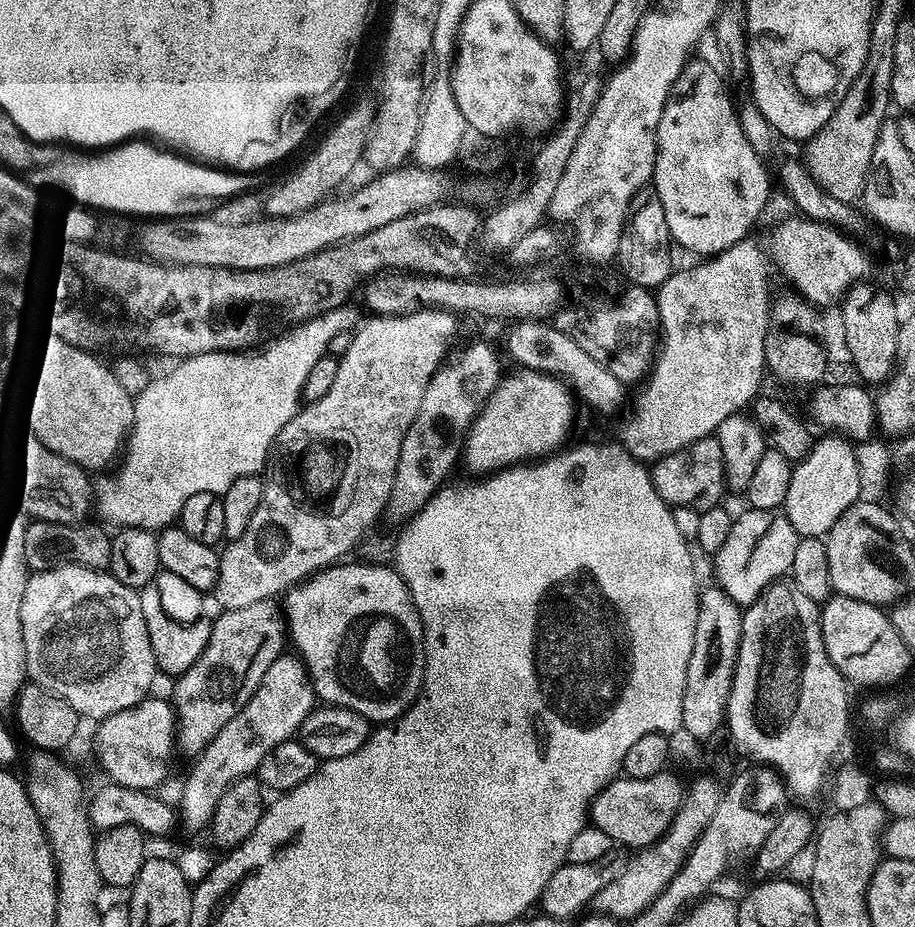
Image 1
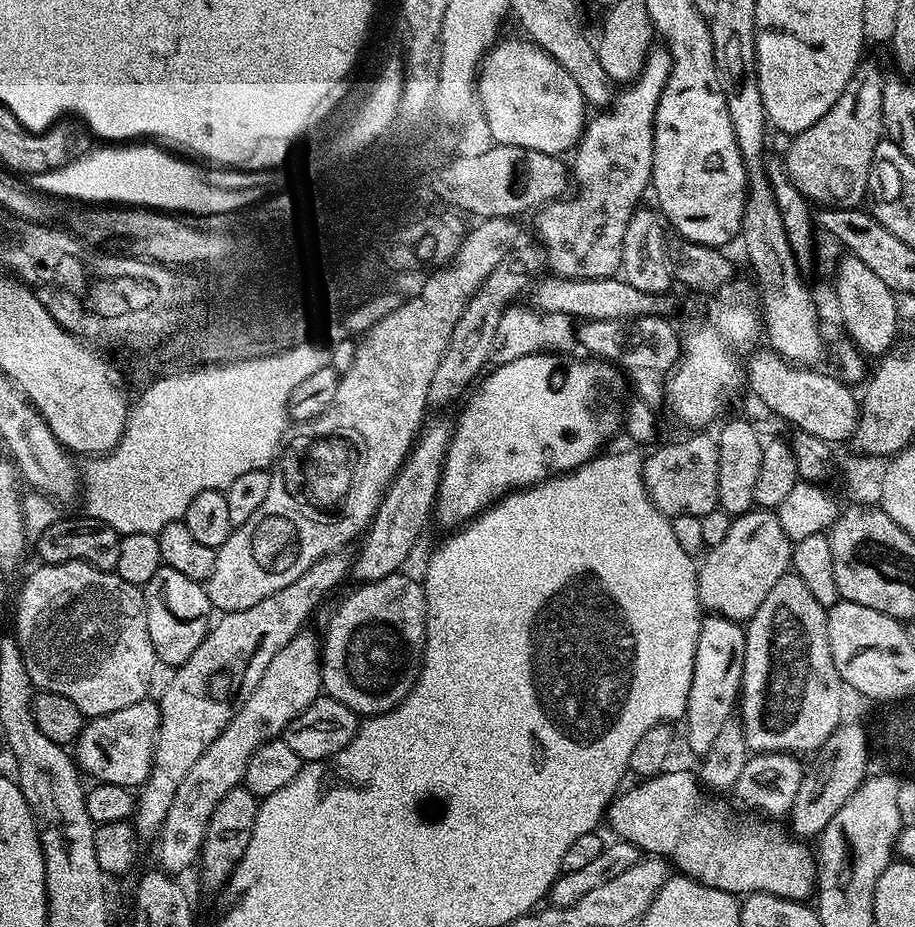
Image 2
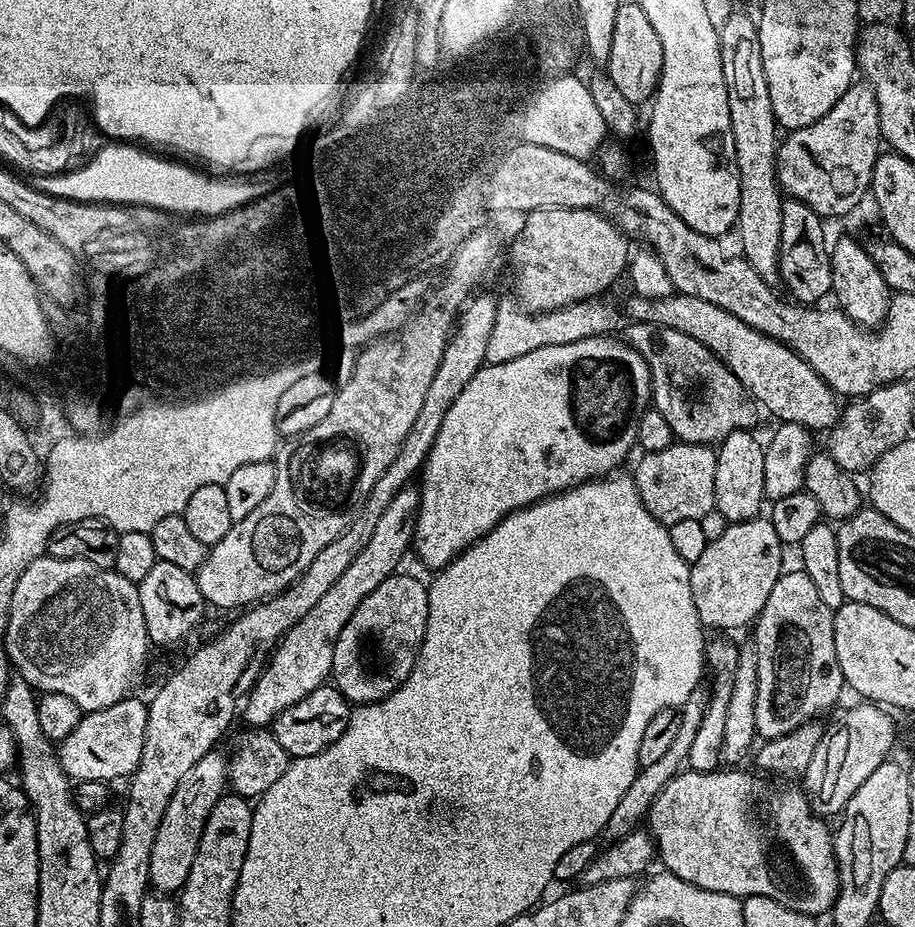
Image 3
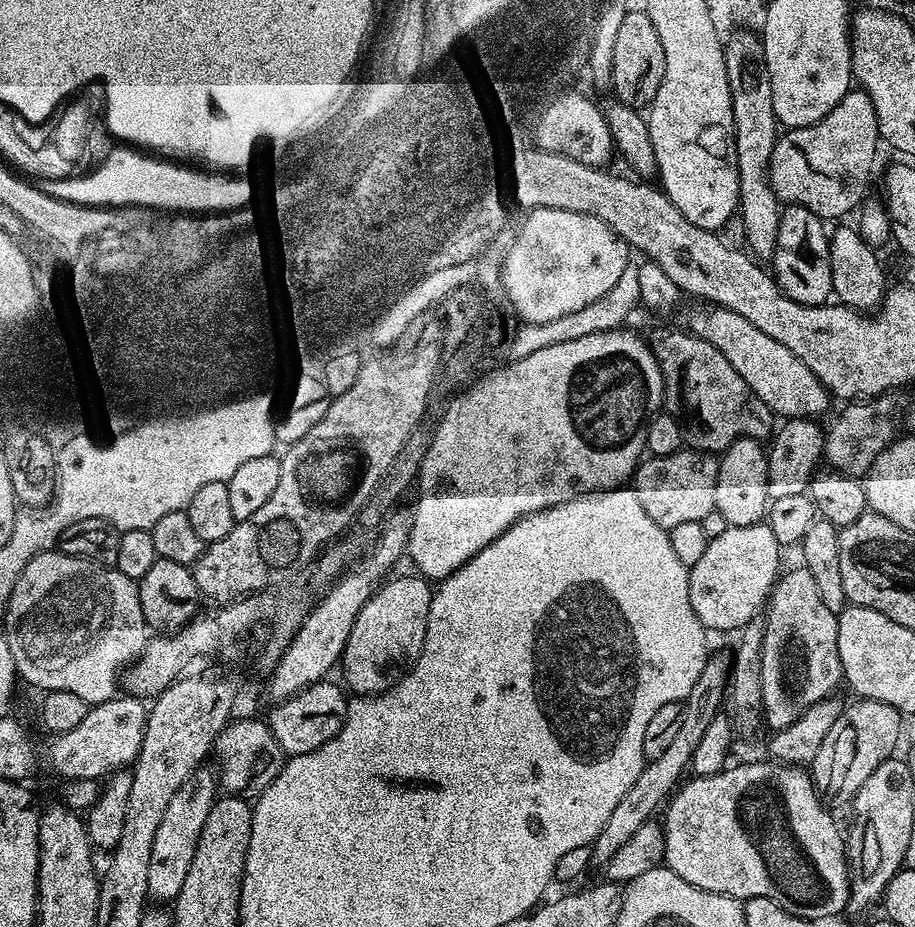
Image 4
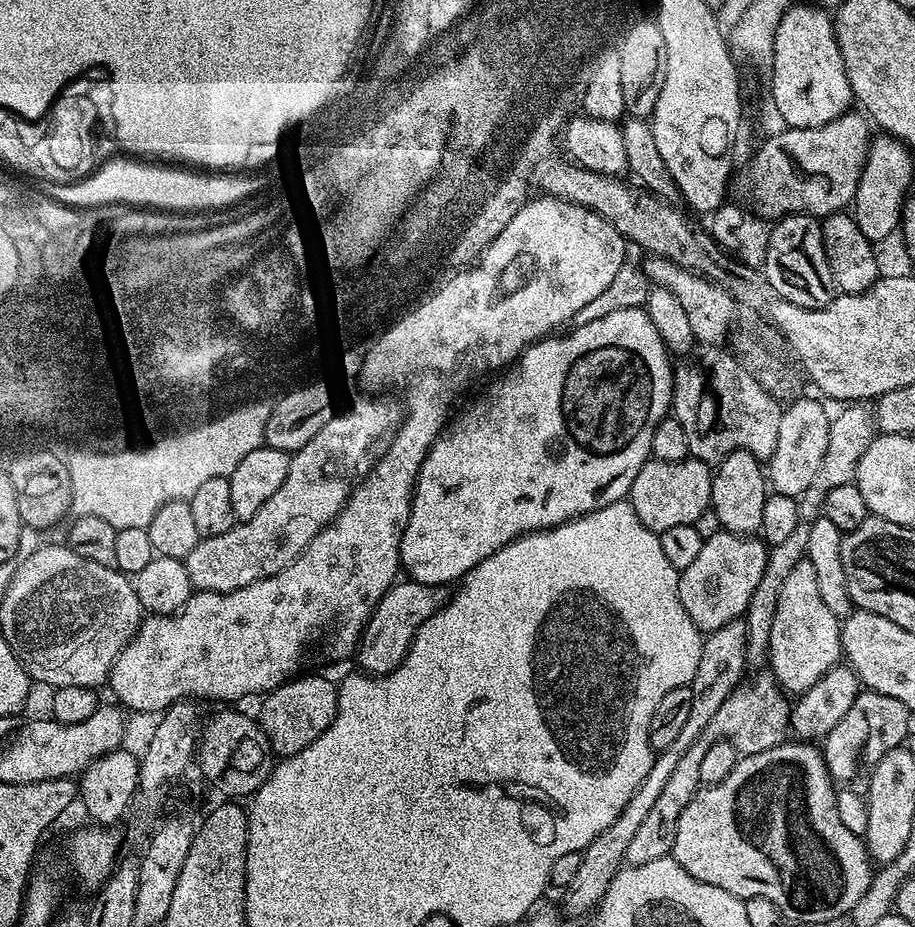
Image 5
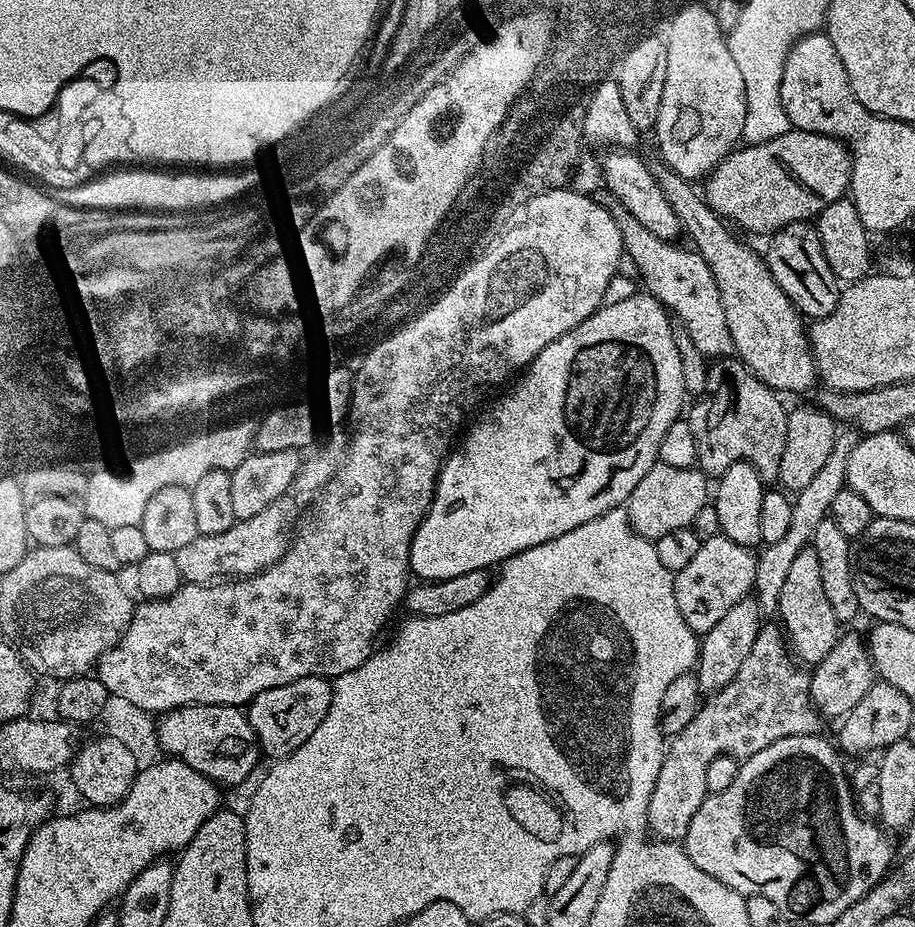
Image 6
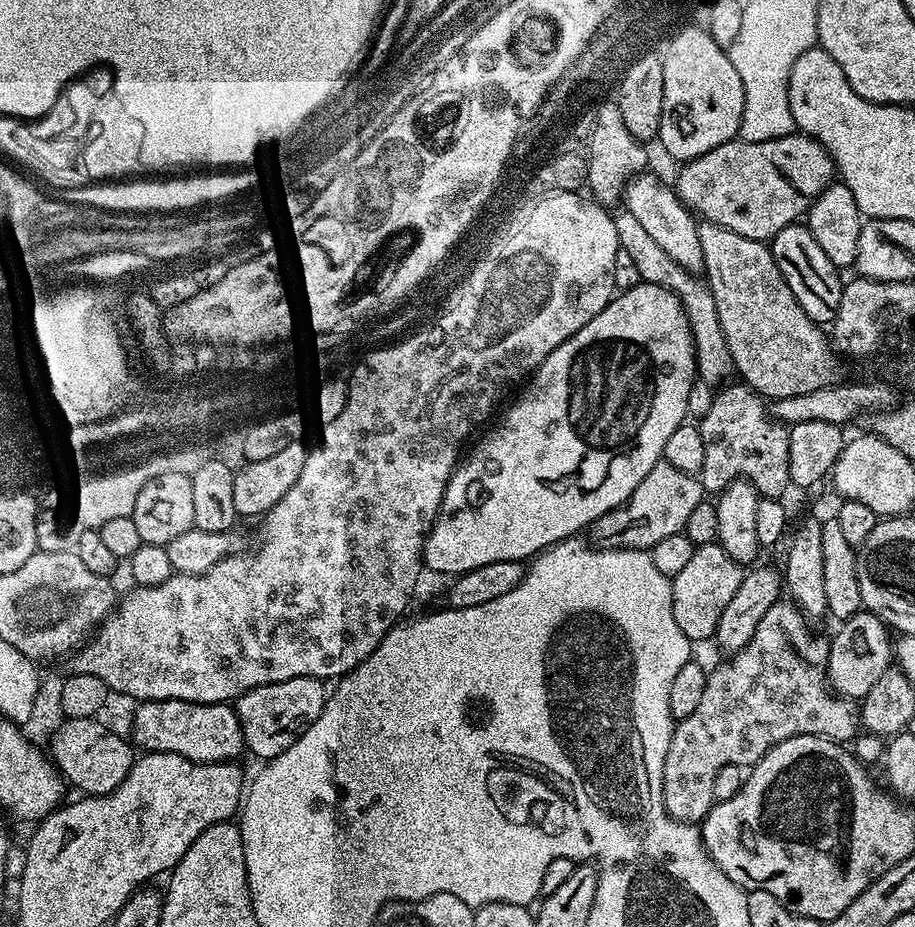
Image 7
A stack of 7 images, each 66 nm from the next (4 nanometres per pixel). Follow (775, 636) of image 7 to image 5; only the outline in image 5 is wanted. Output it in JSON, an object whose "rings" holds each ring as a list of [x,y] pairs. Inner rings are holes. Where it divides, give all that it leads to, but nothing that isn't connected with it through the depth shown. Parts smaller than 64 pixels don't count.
{"rings":[[[764,670],[761,676],[753,678],[752,684],[748,683],[741,682],[730,694],[730,698],[722,702],[718,714],[710,718],[704,735],[694,742],[694,746],[690,746],[690,750],[686,750],[686,754],[682,754],[678,766],[674,766],[674,774],[670,774],[662,794],[654,802],[650,814],[646,814],[638,834],[634,834],[630,847],[624,855],[625,865],[654,862],[671,853],[674,846],[674,834],[678,830],[678,818],[702,787],[698,766],[702,766],[702,757],[705,756],[706,750],[713,742],[725,740],[734,745],[737,753],[753,756],[762,750],[770,750],[774,746],[783,744],[789,739],[790,700],[784,689],[777,684],[775,676],[771,671]]]}

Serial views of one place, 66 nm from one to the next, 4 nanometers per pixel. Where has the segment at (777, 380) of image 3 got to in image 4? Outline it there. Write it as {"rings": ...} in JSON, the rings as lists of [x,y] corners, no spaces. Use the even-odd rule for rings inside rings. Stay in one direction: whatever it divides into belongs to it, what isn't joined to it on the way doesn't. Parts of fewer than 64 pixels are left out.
{"rings":[[[704,306],[688,320],[687,327],[692,335],[710,342],[722,354],[726,354],[726,362],[742,374],[742,382],[750,386],[750,390],[777,417],[780,418],[820,418],[828,408],[830,393],[820,379],[806,366],[804,361],[794,355],[782,342],[770,338],[770,334],[762,334],[754,322],[746,322],[742,314],[734,314],[734,310],[719,306]]]}

